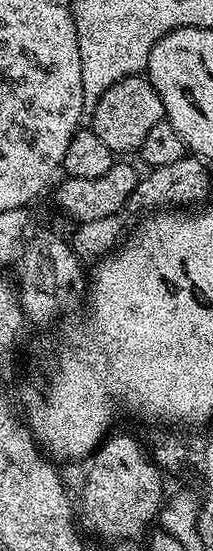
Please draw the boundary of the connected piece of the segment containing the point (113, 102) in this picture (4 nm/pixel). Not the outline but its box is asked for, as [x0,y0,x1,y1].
[92,75,165,154]

